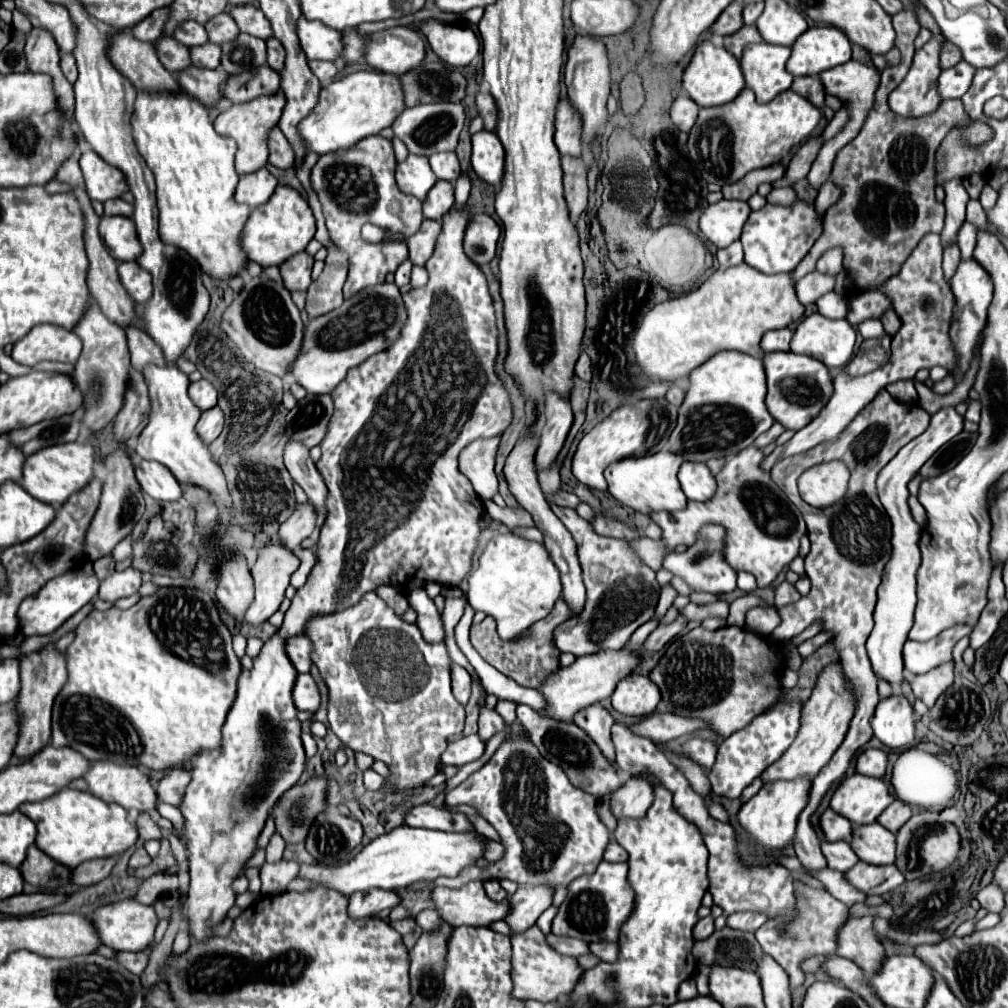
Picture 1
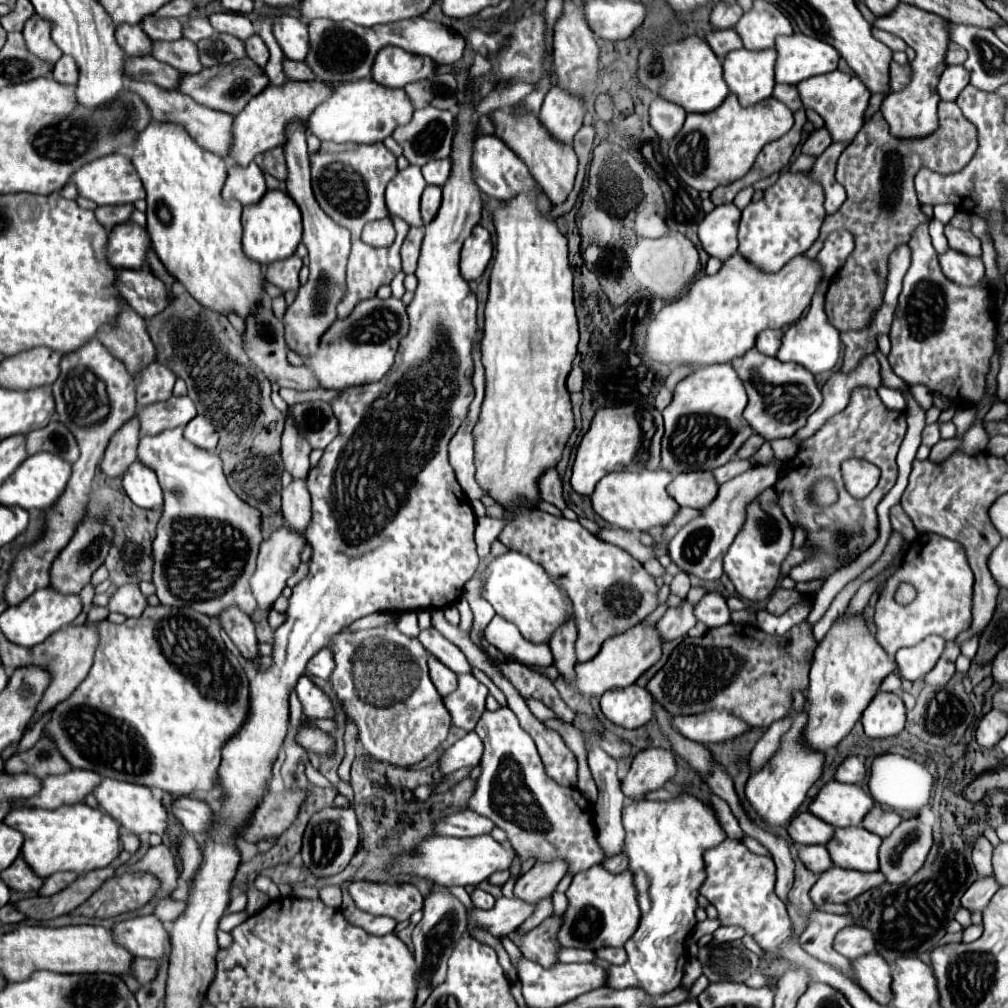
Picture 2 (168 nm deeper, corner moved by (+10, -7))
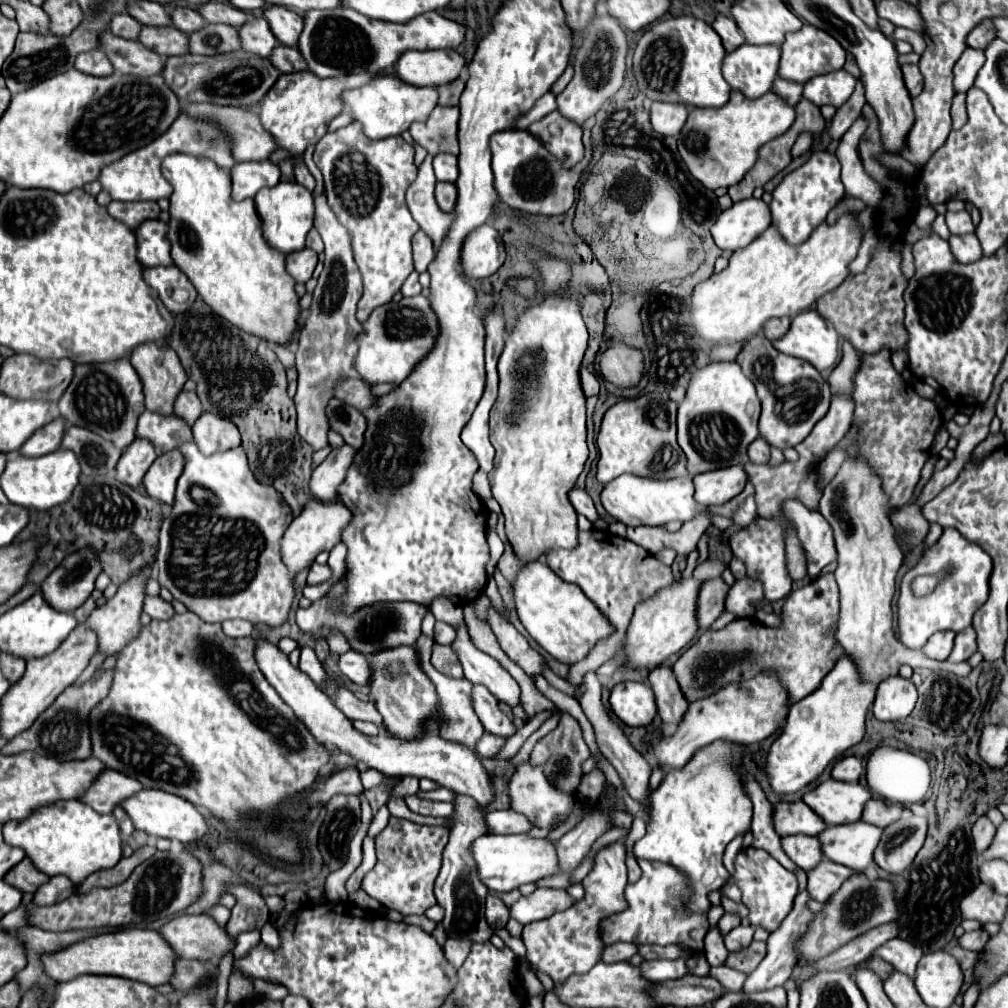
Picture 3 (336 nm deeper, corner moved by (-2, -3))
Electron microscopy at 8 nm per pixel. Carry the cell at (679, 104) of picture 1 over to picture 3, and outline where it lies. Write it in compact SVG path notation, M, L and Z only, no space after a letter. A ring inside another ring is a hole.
M652 103L650 107L650 123L656 133L668 137L678 135L684 127L688 111L680 103Z

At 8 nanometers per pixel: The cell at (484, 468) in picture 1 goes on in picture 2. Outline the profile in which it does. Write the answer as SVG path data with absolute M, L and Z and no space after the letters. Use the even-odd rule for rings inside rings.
M474 347L474 389L476 389L476 397L470 405L470 413L464 419L462 427L458 429L458 433L452 437L450 441L450 465L456 473L456 479L464 491L464 495L474 501L474 499L482 499L486 495L486 491L480 487L480 483L476 481L474 473L474 439L472 439L472 431L478 423L480 417L480 407L484 401L484 367L480 363L480 351L478 347Z

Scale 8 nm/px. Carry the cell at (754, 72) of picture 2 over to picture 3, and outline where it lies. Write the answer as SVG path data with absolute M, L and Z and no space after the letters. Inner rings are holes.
M744 43L724 57L722 75L732 89L756 99L772 89L772 81L778 75L778 61L778 45Z

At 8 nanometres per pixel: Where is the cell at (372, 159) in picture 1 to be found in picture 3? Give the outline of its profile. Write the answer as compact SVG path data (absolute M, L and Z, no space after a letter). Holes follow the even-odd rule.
M350 123L342 129L336 129L332 133L326 133L316 149L314 149L314 163L324 175L324 191L328 205L332 207L336 219L344 227L348 227L348 233L352 235L352 251L354 251L354 261L362 273L364 279L364 293L358 301L358 321L364 323L368 315L384 305L390 303L394 293L402 287L406 277L414 271L412 265L412 235L420 229L418 223L412 219L408 207L406 207L406 189L408 185L416 179L416 165L414 165L414 147L408 145L402 137L386 137L372 141L362 133L360 123Z

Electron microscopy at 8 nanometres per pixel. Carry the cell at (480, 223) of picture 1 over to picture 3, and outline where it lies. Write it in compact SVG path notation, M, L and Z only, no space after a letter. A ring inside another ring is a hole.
M484 223L466 235L460 251L460 265L468 279L486 279L504 263L504 243L498 231Z

